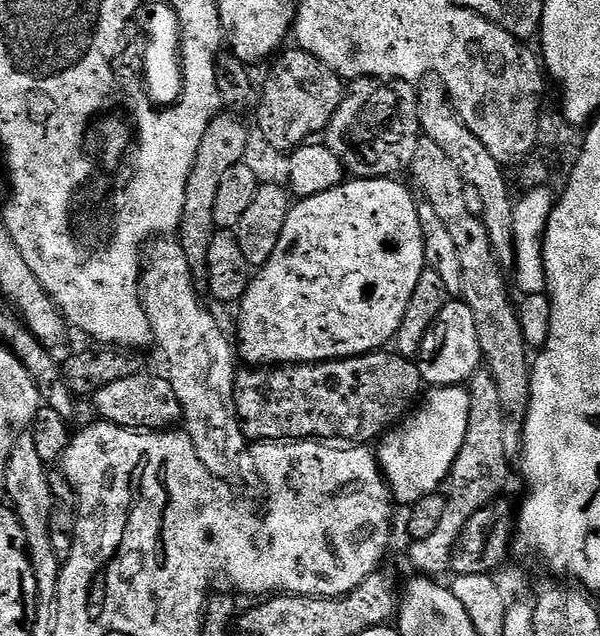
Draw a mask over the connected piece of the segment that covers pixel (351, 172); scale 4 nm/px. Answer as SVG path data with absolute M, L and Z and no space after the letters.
M367 76L361 80L353 80L347 85L342 102L326 129L328 148L340 159L345 173L349 177L361 180L379 180L392 178L403 170L411 169L414 150L418 150L418 142L422 138L418 122L417 89L407 80L377 80L375 76Z

